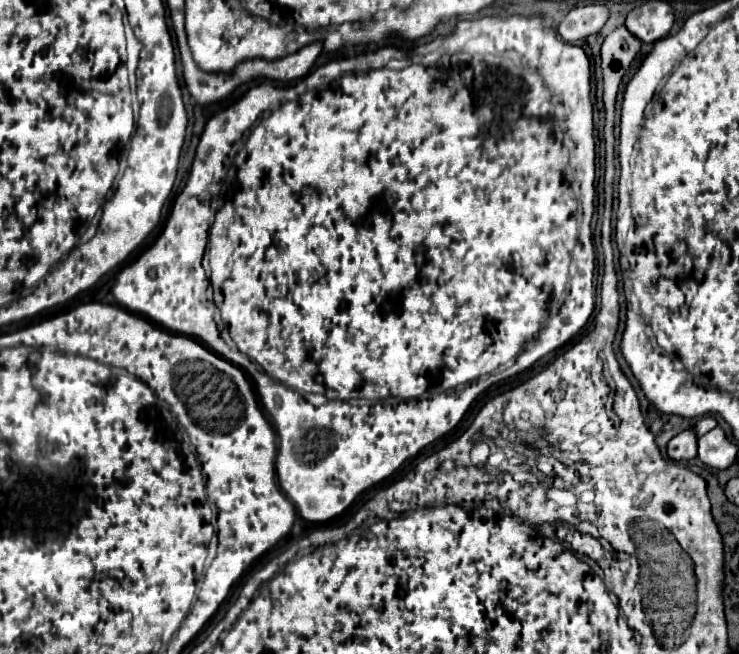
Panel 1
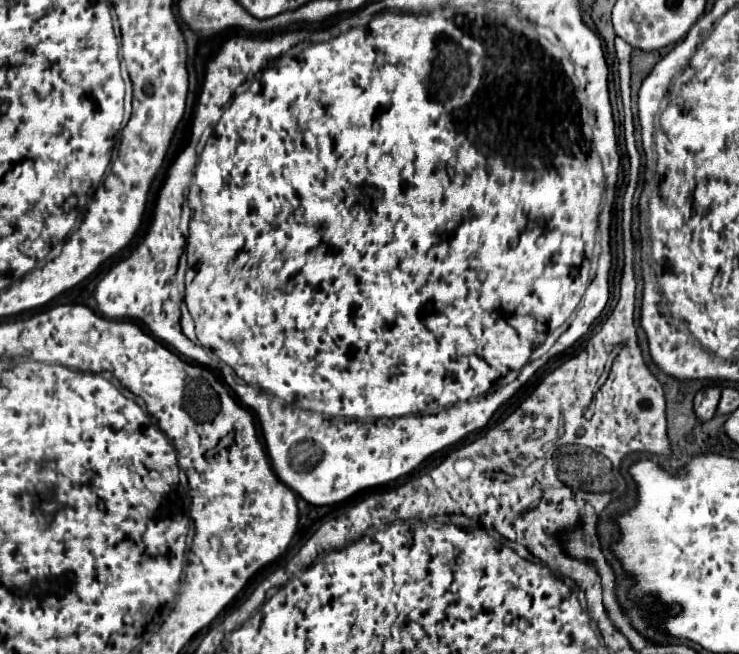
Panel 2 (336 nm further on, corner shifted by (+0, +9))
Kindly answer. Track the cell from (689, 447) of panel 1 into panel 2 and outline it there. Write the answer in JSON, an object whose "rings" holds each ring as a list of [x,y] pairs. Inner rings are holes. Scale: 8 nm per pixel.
{"rings":[[[704,387],[702,391],[696,393],[696,397],[694,397],[694,413],[696,413],[700,423],[706,423],[716,415],[718,399],[720,399],[720,387]]]}

